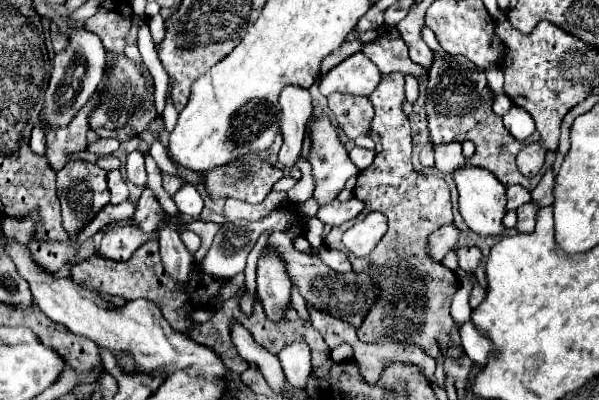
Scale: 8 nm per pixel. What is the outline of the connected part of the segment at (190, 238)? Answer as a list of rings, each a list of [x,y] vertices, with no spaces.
[[[188,229],[180,233],[180,239],[182,239],[182,243],[188,247],[188,251],[190,251],[190,253],[196,253],[196,249],[200,247],[200,237],[198,237],[196,233],[188,231]]]

